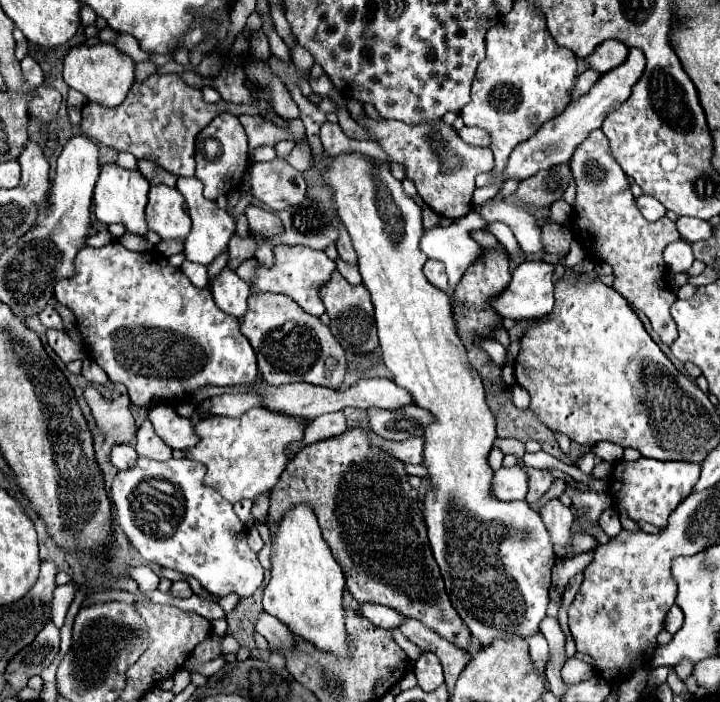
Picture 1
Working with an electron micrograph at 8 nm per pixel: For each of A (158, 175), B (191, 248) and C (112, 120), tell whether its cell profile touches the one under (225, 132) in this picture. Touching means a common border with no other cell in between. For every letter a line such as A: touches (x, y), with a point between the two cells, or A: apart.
A: apart
B: touches (202, 189)
C: touches (200, 130)

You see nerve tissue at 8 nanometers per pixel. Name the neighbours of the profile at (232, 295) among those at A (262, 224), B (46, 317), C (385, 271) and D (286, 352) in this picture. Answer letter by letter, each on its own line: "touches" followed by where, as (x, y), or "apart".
A: apart
B: apart
C: apart
D: touches (247, 306)

